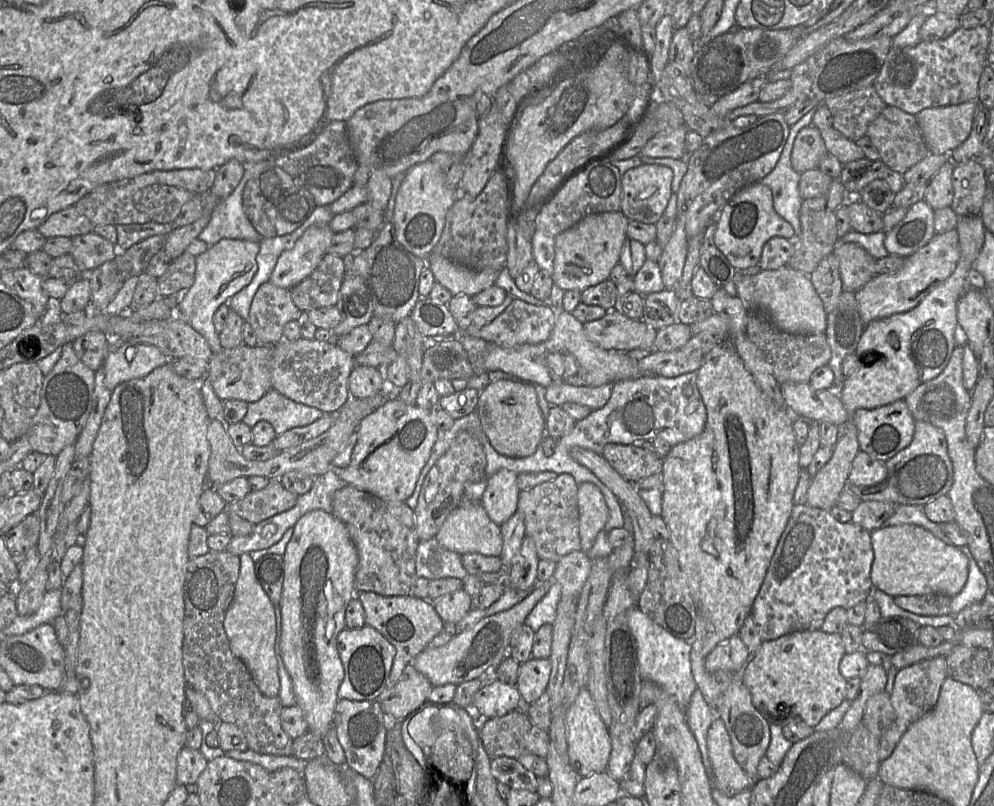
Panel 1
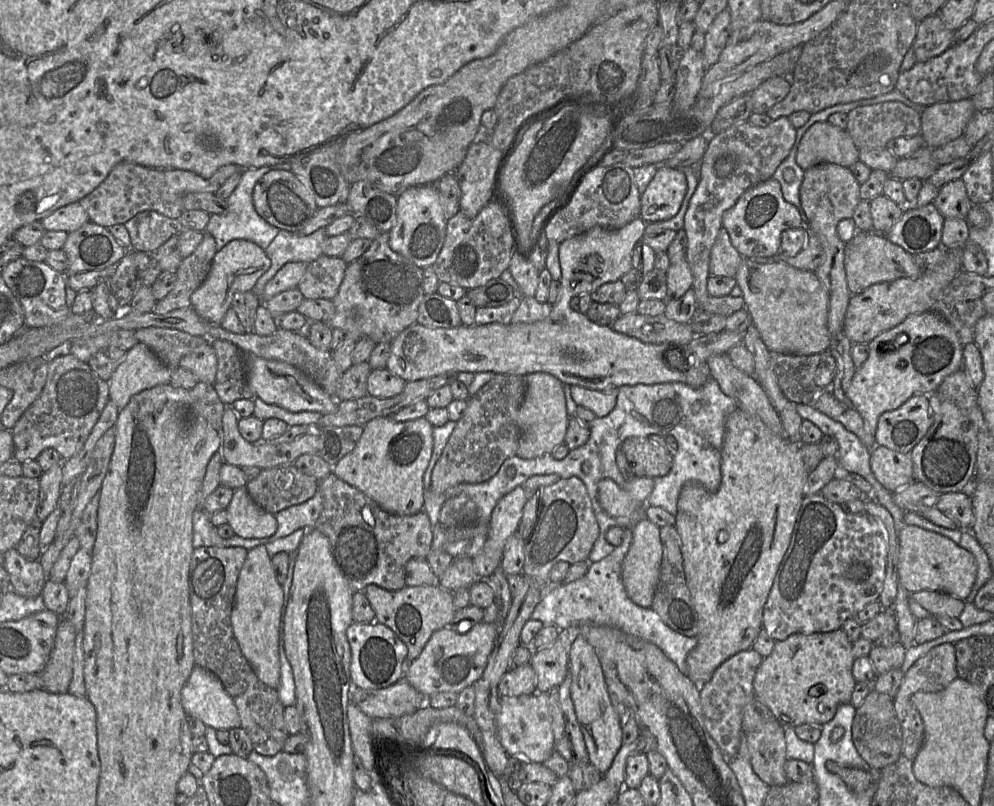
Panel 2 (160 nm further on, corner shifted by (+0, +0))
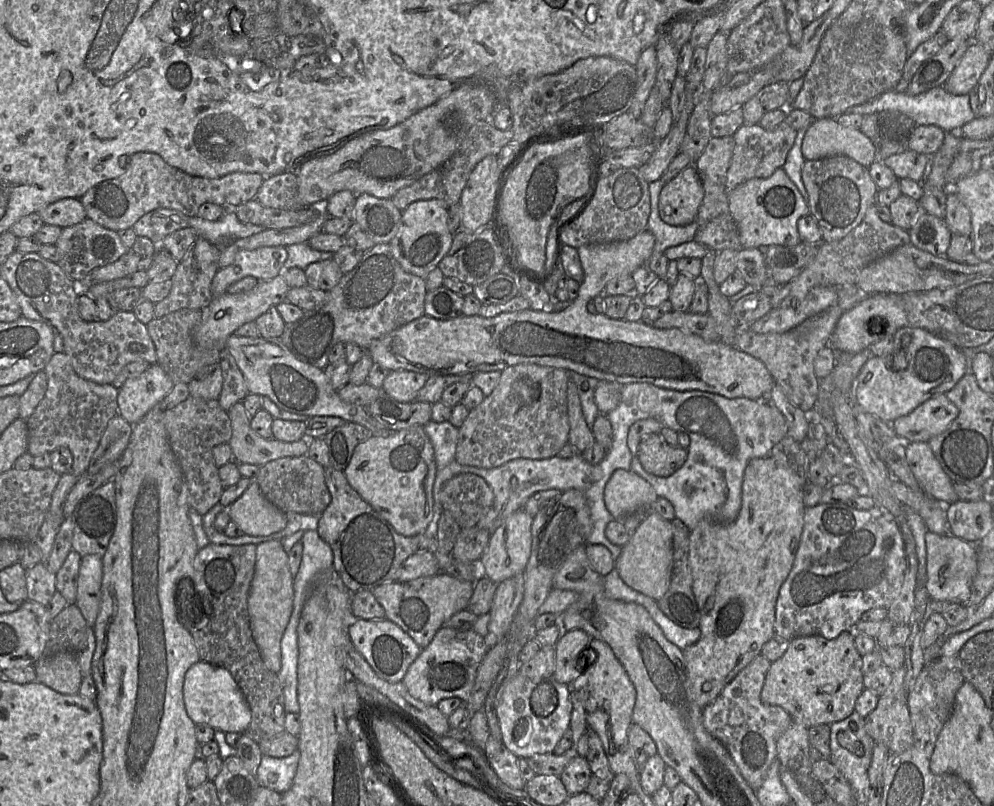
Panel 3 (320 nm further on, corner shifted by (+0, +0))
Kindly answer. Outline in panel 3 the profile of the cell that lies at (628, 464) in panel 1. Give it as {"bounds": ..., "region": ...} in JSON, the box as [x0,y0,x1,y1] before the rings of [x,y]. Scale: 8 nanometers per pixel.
{"bounds":[636,434,687,477],"region":[[[653,434],[641,440],[636,456],[647,473],[668,477],[685,463],[687,449],[671,446],[659,434]]]}

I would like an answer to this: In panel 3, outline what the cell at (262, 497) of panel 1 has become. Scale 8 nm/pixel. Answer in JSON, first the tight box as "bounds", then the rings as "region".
{"bounds":[255,455,331,516],"region":[[[306,455],[284,457],[260,466],[255,481],[266,499],[282,512],[321,516],[331,502],[324,473],[325,469]]]}

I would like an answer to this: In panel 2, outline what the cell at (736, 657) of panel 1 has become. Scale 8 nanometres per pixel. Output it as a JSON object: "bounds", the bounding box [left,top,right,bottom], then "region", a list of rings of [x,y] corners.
{"bounds":[699,648,763,759],"region":[[[752,648],[738,652],[724,661],[712,678],[699,687],[704,726],[727,759],[732,759],[739,751],[743,735],[743,709],[755,698],[753,680],[763,659]]]}

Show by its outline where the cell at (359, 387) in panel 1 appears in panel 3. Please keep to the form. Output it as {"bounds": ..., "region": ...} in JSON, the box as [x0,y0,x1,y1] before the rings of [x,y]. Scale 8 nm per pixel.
{"bounds":[381,370,429,403],"region":[[[408,370],[390,371],[381,389],[399,402],[410,403],[416,400],[419,390],[429,377],[427,374]]]}

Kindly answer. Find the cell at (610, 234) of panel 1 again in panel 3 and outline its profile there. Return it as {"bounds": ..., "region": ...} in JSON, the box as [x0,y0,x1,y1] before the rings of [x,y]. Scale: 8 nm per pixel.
{"bounds":[365,229,775,400],"region":[[[647,229],[638,233],[633,238],[620,241],[620,242],[611,242],[611,243],[601,243],[601,244],[587,244],[580,246],[577,248],[577,254],[580,260],[580,264],[583,270],[583,280],[580,283],[580,287],[578,290],[577,297],[572,301],[571,305],[559,312],[554,311],[544,311],[544,310],[532,310],[526,309],[523,311],[516,311],[516,312],[507,312],[501,313],[494,317],[482,317],[479,314],[474,316],[465,316],[461,315],[459,317],[447,320],[436,319],[427,315],[422,315],[421,317],[393,330],[392,332],[386,334],[385,336],[374,340],[367,350],[365,350],[370,357],[372,358],[374,363],[381,365],[382,367],[390,370],[390,371],[399,371],[399,370],[408,370],[417,373],[427,374],[429,376],[434,375],[454,375],[454,374],[475,374],[478,372],[490,372],[490,371],[503,371],[507,367],[518,365],[518,364],[536,364],[540,366],[548,366],[566,370],[567,372],[576,372],[581,375],[596,378],[599,381],[607,381],[607,382],[616,382],[621,385],[625,385],[628,383],[650,383],[657,387],[676,390],[676,391],[691,391],[691,390],[699,390],[704,392],[710,392],[722,395],[726,398],[739,398],[744,397],[752,400],[759,400],[763,398],[767,398],[770,391],[772,390],[775,381],[766,368],[766,366],[761,362],[759,359],[751,356],[748,353],[745,353],[734,345],[727,345],[721,341],[713,342],[707,341],[701,338],[698,335],[693,333],[682,331],[678,328],[670,328],[670,329],[658,329],[653,327],[651,324],[646,324],[643,321],[626,321],[624,319],[611,319],[604,314],[591,314],[587,311],[587,304],[589,301],[593,300],[598,295],[604,292],[604,288],[606,284],[615,278],[626,277],[631,275],[638,267],[645,265],[646,261],[651,257],[653,252],[653,247],[655,244],[655,237],[654,235],[648,231]]]}

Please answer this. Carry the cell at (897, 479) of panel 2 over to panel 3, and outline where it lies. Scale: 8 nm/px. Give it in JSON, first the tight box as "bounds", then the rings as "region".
{"bounds":[905,442,958,505],"region":[[[911,442],[905,447],[907,463],[921,489],[944,505],[958,500],[954,484],[943,471],[928,442]]]}

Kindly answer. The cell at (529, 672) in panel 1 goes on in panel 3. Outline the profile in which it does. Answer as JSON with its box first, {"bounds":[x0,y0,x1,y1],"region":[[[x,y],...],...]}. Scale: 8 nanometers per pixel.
{"bounds":[552,630,592,685],"region":[[[583,630],[562,632],[555,647],[555,670],[552,678],[570,685],[580,674],[580,653],[588,650],[592,638]]]}

